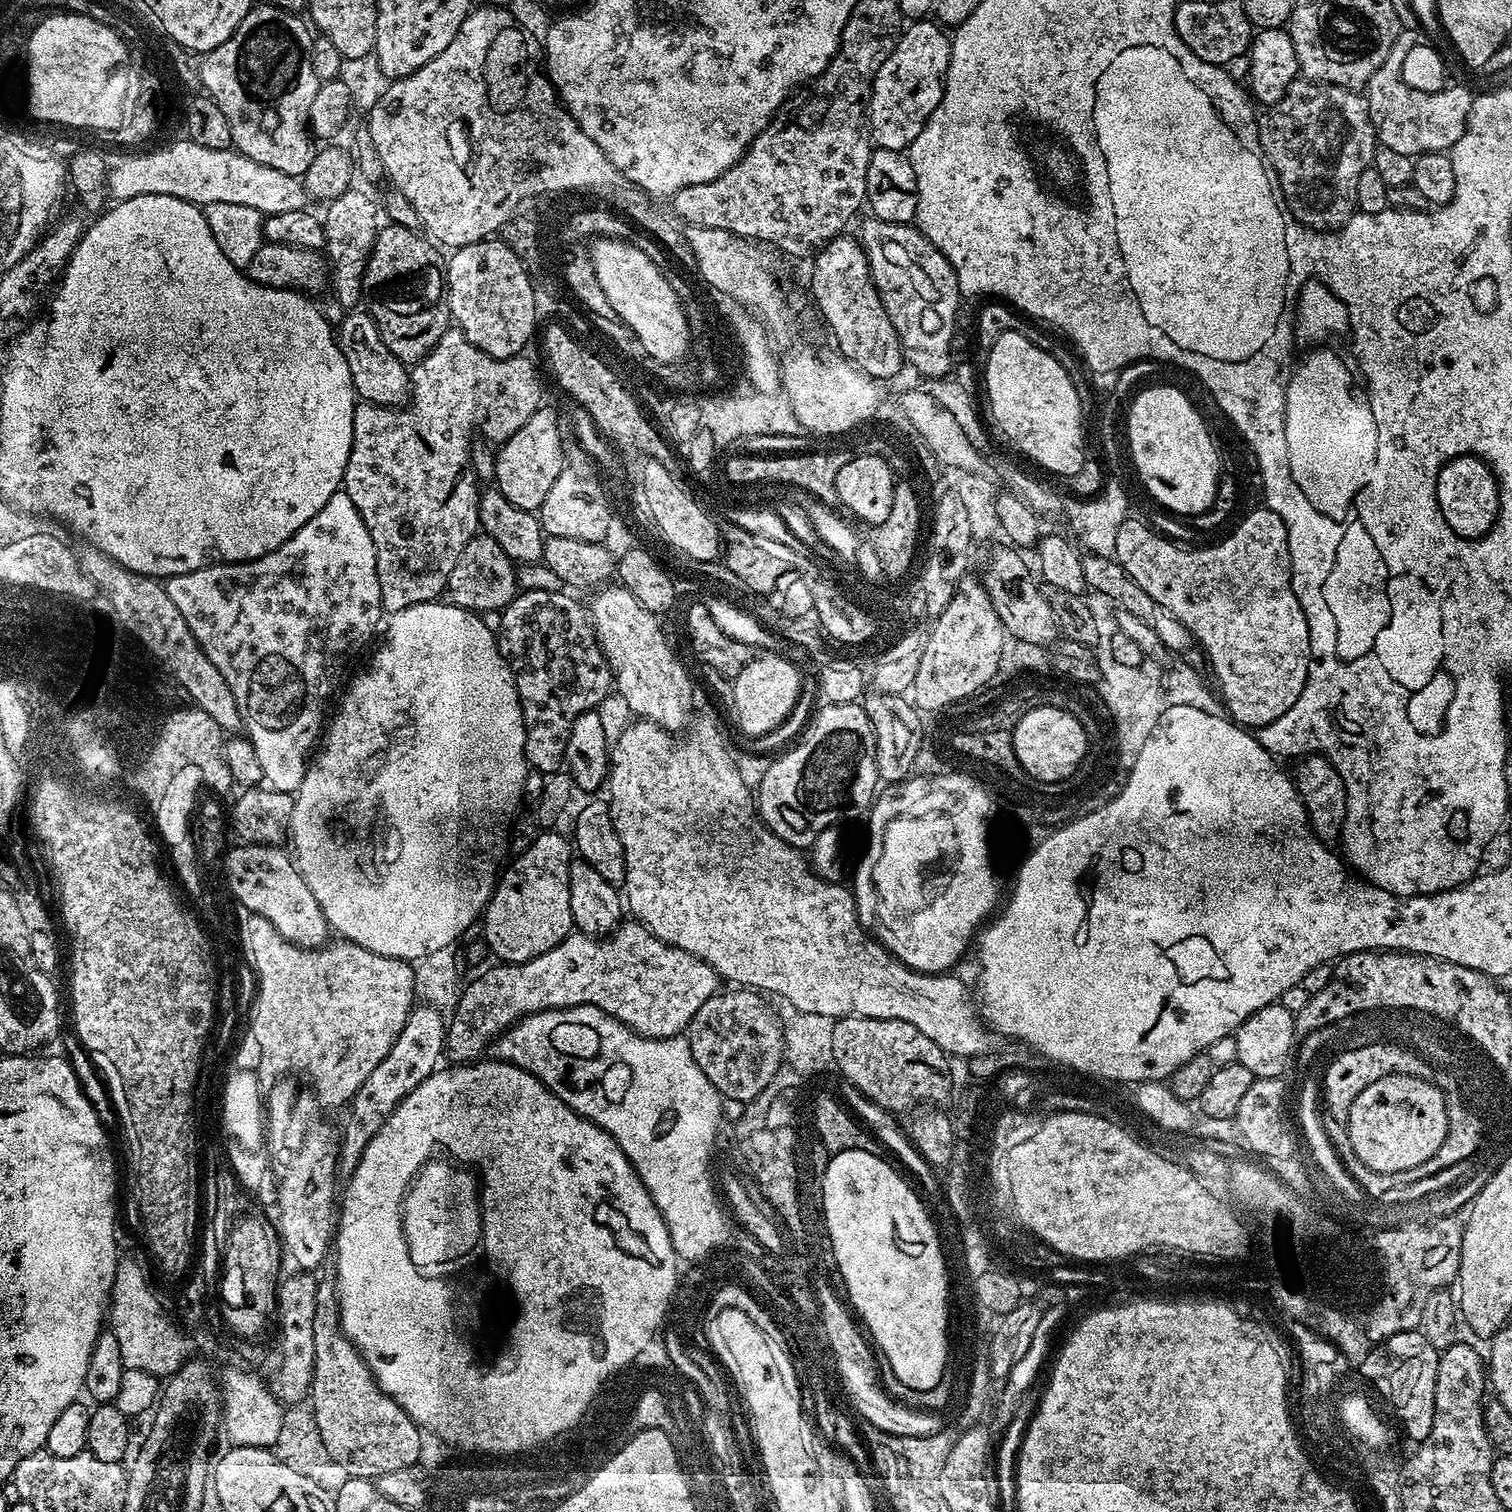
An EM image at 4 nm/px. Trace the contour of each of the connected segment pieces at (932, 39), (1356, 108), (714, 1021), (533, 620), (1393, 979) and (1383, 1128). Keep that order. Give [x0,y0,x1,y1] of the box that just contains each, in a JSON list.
[[868,19,952,152],[1260,78,1378,230],[686,986,785,1102],[498,589,613,774],[1294,950,1442,1038],[1348,1074,1447,1172]]

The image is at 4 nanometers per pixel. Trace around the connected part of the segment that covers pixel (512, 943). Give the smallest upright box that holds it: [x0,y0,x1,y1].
[482,830,574,964]

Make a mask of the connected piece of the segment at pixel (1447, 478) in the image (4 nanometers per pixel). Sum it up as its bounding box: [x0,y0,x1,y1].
[1436,456,1500,540]

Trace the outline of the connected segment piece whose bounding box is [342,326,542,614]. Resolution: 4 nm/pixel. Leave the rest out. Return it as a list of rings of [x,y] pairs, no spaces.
[[[449,326],[442,334],[442,338],[426,354],[423,360],[418,361],[410,372],[410,402],[394,408],[383,408],[377,404],[367,402],[357,403],[354,410],[354,426],[352,427],[352,445],[350,446],[350,458],[346,462],[344,471],[344,483],[342,491],[350,494],[350,502],[358,510],[366,530],[370,530],[370,538],[374,538],[374,550],[378,562],[378,586],[382,590],[382,609],[391,614],[401,612],[415,604],[426,604],[435,601],[445,595],[448,579],[466,546],[466,542],[478,535],[480,527],[480,511],[476,505],[478,499],[478,484],[470,472],[470,441],[473,439],[472,431],[477,428],[483,439],[488,442],[503,442],[509,440],[527,420],[541,407],[540,400],[540,376],[536,368],[527,360],[527,355],[517,354],[507,356],[499,360],[490,354],[486,354],[478,346],[474,346],[466,338],[466,334],[460,328]]]

